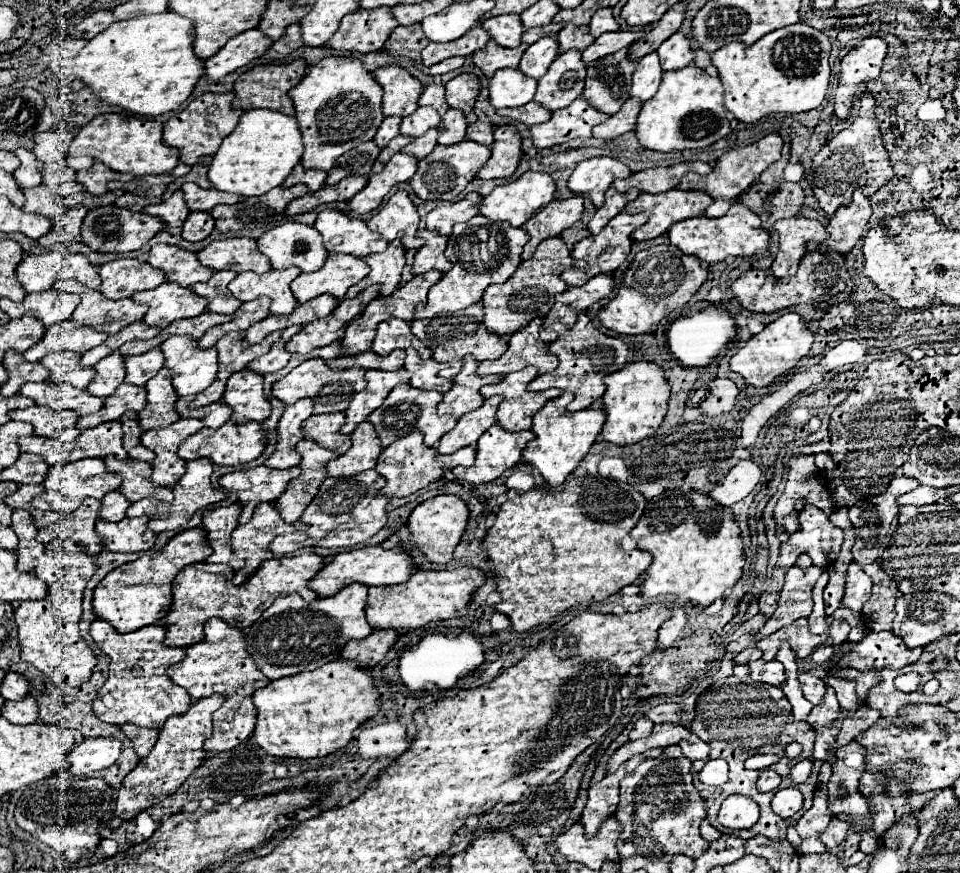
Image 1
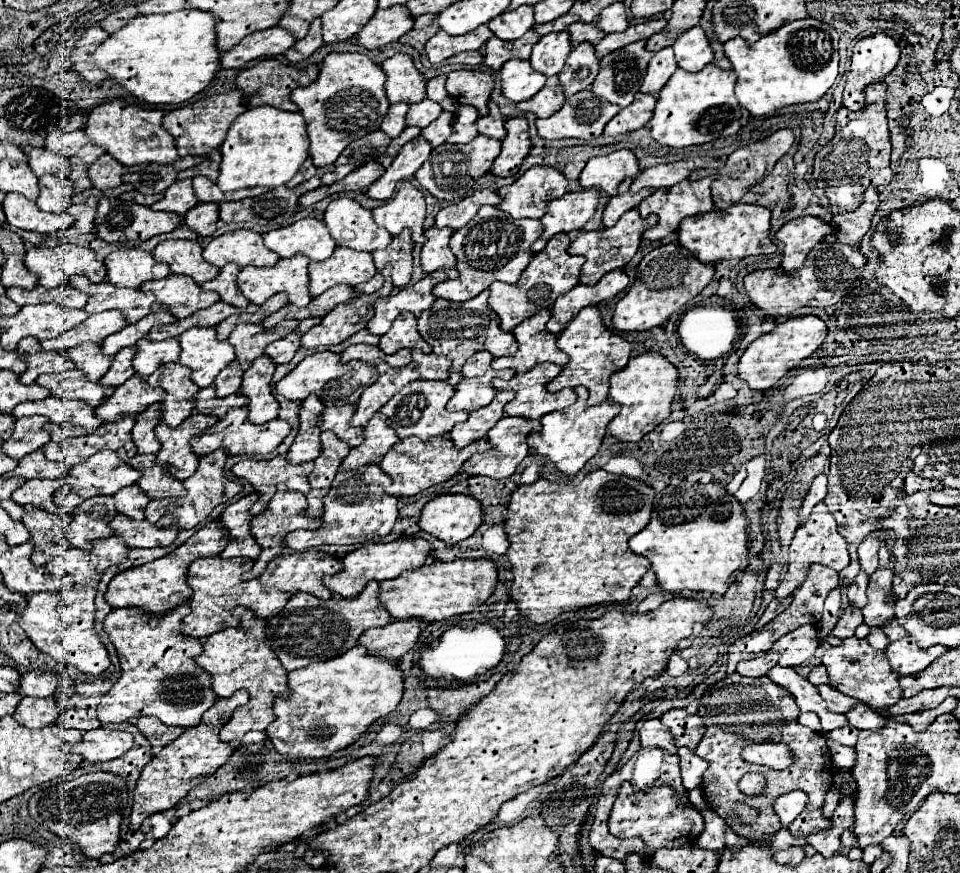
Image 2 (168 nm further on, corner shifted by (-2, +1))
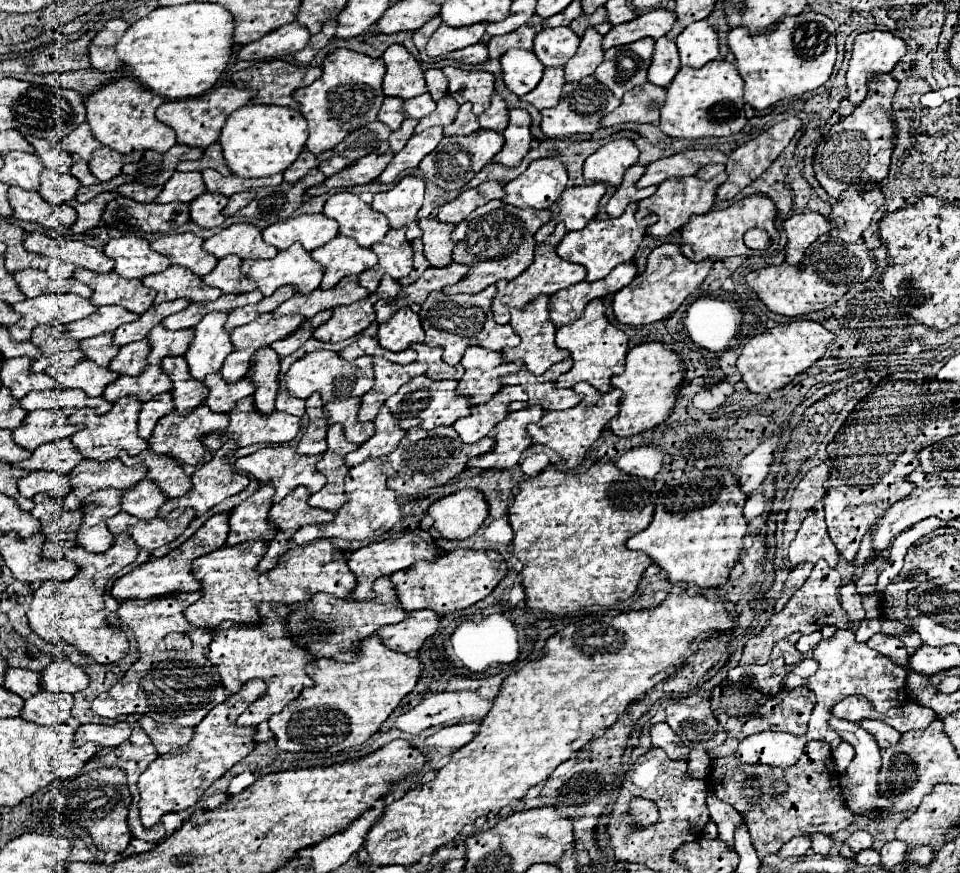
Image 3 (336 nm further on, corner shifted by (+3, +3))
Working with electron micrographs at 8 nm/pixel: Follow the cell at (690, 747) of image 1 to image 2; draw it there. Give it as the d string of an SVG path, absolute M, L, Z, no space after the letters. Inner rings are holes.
M679 748L679 758L681 758L681 776L683 776L683 786L687 790L699 788L703 772L707 770L707 760L699 758L693 754L689 748Z

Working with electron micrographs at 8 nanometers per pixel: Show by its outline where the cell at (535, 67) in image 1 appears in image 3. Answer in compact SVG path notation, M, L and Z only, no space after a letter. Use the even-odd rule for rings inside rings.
M544 28L534 38L534 54L544 66L564 66L576 52L580 38L568 28Z

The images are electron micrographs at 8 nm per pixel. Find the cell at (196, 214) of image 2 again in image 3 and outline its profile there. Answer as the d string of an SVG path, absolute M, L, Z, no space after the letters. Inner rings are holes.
M202 194L196 200L192 200L190 206L190 218L200 228L214 228L220 226L226 218L222 216L222 208L228 204L228 198L222 194Z

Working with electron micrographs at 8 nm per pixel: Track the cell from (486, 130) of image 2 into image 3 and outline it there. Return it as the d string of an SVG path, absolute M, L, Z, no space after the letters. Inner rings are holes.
M498 92L492 94L490 108L478 116L478 124L480 124L480 128L488 128L498 134L508 126L508 108Z

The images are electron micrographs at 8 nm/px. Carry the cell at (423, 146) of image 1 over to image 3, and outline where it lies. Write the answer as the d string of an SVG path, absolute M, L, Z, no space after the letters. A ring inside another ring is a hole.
M452 96L440 98L440 100L438 100L438 108L436 108L432 114L420 118L420 122L418 122L418 126L416 126L416 132L424 132L426 128L432 128L432 126L446 128L446 126L454 120L458 108L460 108L460 106L454 102Z

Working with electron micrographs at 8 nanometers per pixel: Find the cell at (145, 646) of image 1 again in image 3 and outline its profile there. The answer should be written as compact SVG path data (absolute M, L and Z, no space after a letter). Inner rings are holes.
M184 596L124 600L120 604L116 614L120 622L134 632L140 658L110 690L92 700L92 710L98 716L118 718L124 714L148 714L158 722L194 728L206 712L226 700L222 680L218 680L218 674L206 658L212 632L188 624L182 614L186 606L188 600Z

